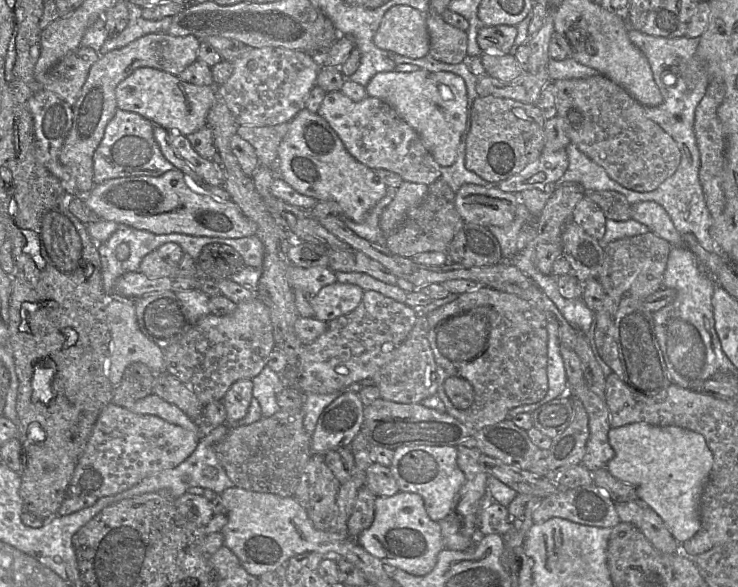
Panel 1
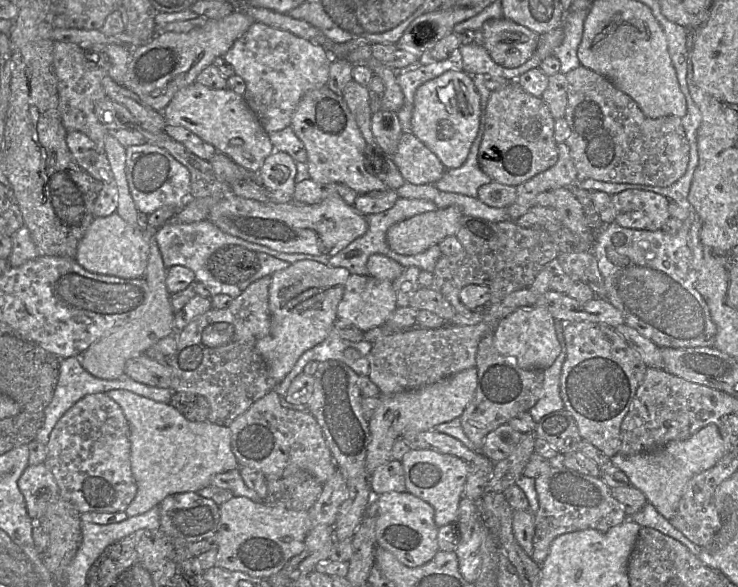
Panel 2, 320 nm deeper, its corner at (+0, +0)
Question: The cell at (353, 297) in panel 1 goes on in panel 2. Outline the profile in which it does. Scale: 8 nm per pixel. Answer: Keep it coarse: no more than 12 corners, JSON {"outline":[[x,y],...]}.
{"outline":[[351,274],[337,316],[366,332],[397,308],[391,281]]}

